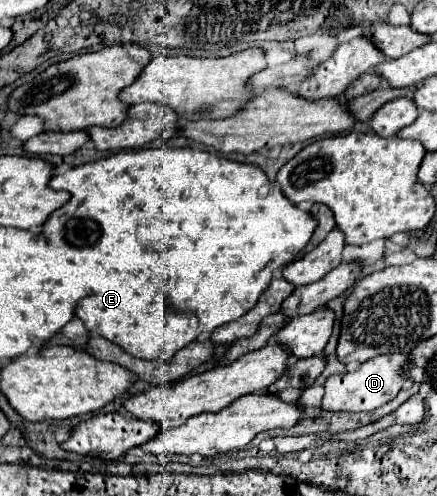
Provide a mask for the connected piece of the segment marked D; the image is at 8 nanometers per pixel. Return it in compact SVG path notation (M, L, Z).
M387 353L365 361L357 371L349 371L345 375L333 375L325 381L325 395L321 407L327 411L373 411L397 397L399 389L409 379L405 371L409 363L411 363L409 355Z

